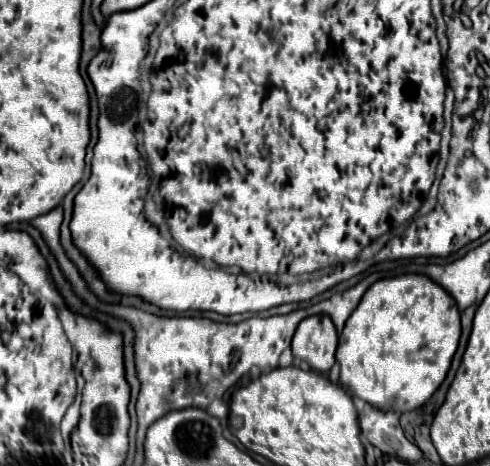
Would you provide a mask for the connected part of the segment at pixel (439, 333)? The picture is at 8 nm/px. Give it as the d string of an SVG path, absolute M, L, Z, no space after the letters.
M426 275L380 279L364 293L360 305L354 309L352 317L346 321L344 331L339 334L335 357L340 363L340 383L350 387L354 397L360 397L376 409L396 413L412 411L422 407L444 381L458 347L458 339L460 309L454 297L444 293L438 283L432 283L432 279Z

